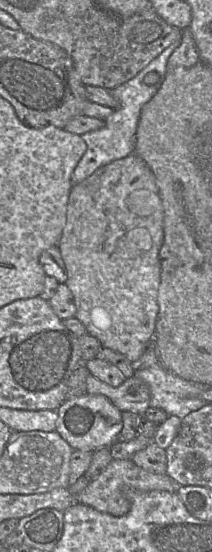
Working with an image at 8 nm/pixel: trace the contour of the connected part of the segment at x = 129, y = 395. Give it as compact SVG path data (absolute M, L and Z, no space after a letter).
M91 374L86 379L86 393L108 398L121 412L132 412L139 416L150 407L150 390L141 379L132 377L118 387L98 380Z

